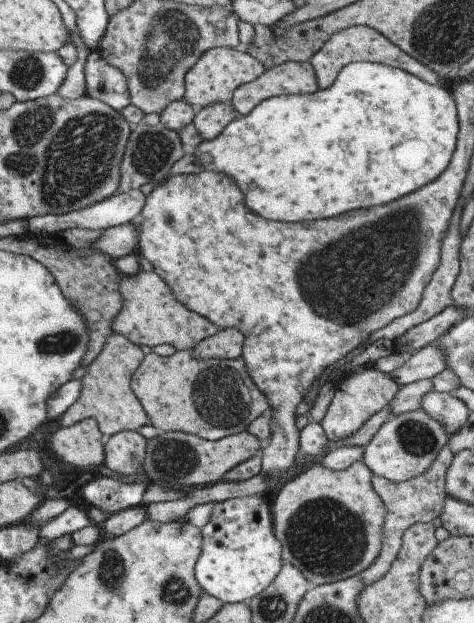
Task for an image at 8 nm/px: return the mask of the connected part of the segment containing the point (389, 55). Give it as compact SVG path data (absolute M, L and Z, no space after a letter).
M350 26L333 33L322 44L322 47L311 55L308 61L313 67L318 90L326 89L334 81L340 69L350 62L386 64L408 72L428 85L440 83L437 75L430 71L428 67L418 63L411 55L398 49L393 43L390 43L389 39L386 39L381 33L368 26Z

